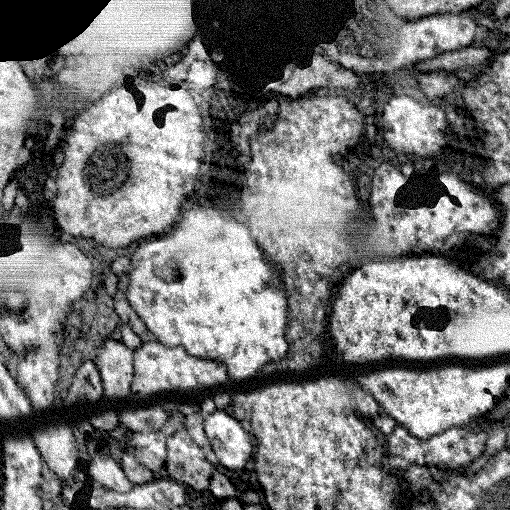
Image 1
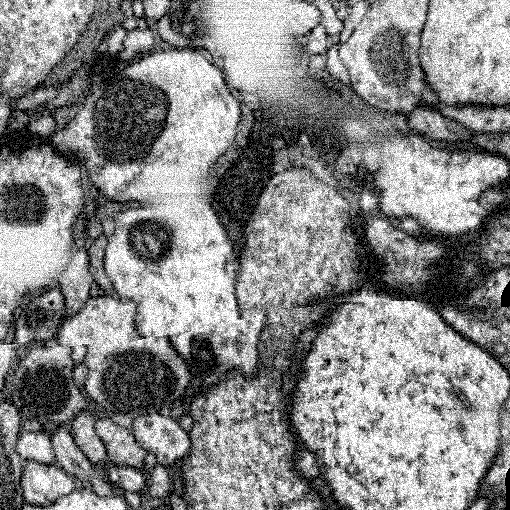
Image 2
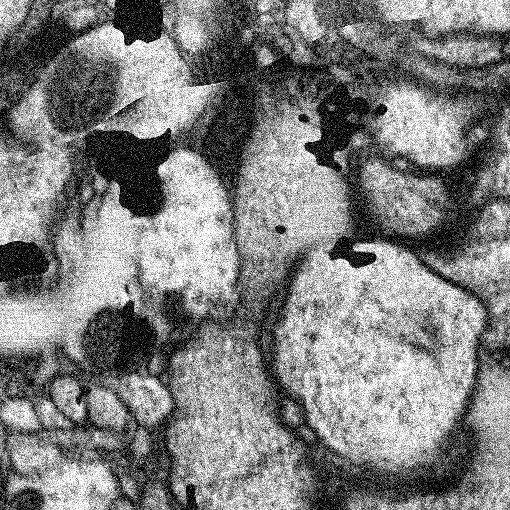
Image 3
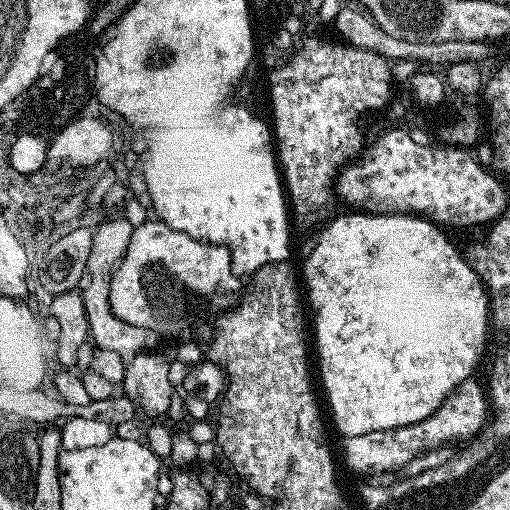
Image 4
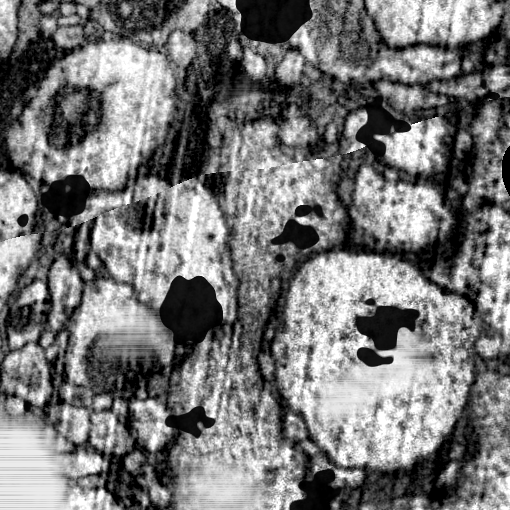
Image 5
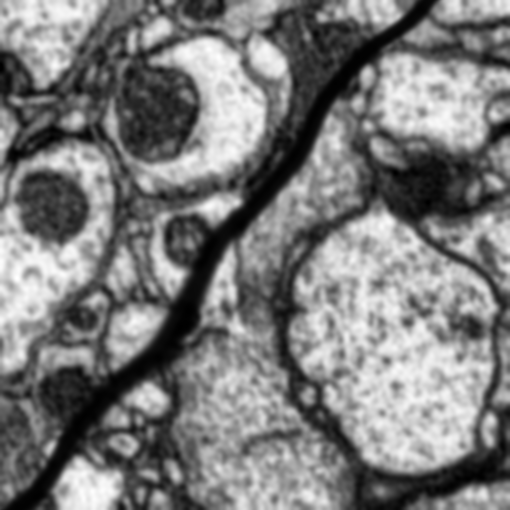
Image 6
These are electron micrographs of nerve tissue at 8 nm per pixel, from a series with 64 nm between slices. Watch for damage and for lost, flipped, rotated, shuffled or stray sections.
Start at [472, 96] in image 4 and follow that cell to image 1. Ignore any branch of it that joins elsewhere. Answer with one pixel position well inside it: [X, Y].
[435, 85]

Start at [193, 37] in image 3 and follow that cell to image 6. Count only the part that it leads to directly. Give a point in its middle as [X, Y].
[268, 61]

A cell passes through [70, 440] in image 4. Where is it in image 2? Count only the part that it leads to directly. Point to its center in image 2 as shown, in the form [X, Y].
[41, 483]

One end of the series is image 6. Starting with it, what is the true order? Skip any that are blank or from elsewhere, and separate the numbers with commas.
6, 2, 3, 5, 1, 4

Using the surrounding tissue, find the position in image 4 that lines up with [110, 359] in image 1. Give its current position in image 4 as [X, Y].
[108, 227]

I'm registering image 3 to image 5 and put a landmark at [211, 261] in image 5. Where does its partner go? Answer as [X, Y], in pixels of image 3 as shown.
[217, 243]

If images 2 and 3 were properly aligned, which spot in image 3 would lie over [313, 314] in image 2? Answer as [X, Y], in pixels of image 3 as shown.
[285, 262]

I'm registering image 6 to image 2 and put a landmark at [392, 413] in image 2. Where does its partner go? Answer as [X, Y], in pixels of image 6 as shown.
[387, 337]

